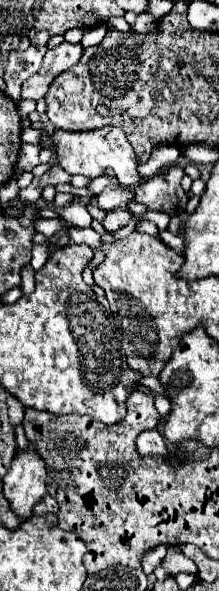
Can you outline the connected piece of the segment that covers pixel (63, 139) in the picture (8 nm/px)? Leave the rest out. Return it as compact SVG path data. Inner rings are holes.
M101 127L101 129L91 129L91 131L65 131L65 129L55 129L51 135L51 145L57 153L59 165L75 175L85 175L85 177L99 177L105 173L105 169L113 169L121 185L135 187L143 181L143 177L137 173L137 157L133 153L133 147L127 141L127 135L123 129L117 127Z

